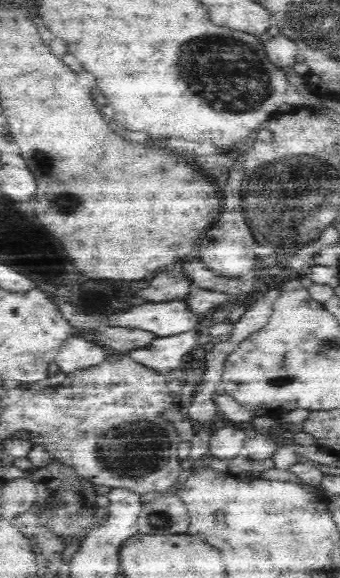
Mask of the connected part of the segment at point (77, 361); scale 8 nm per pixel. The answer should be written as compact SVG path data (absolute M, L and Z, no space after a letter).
M71 334L58 348L55 359L62 374L74 374L78 370L100 364L106 357L104 348L86 342Z

